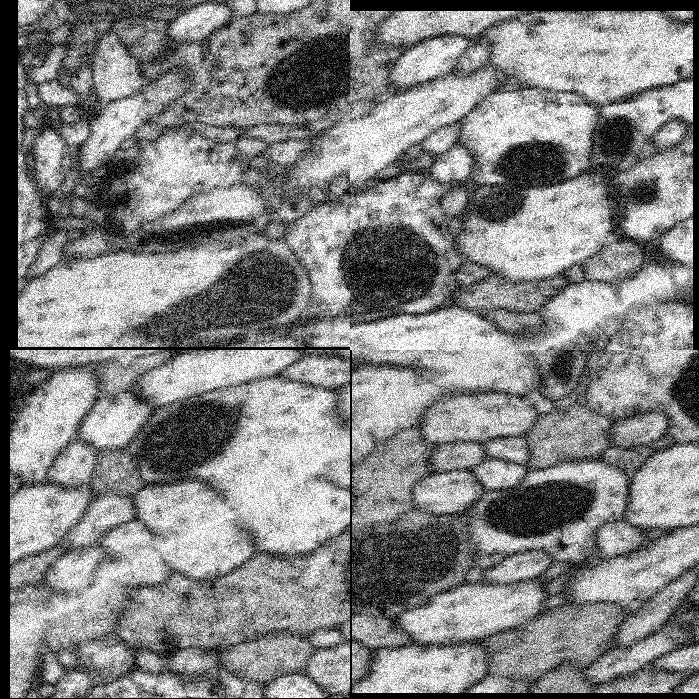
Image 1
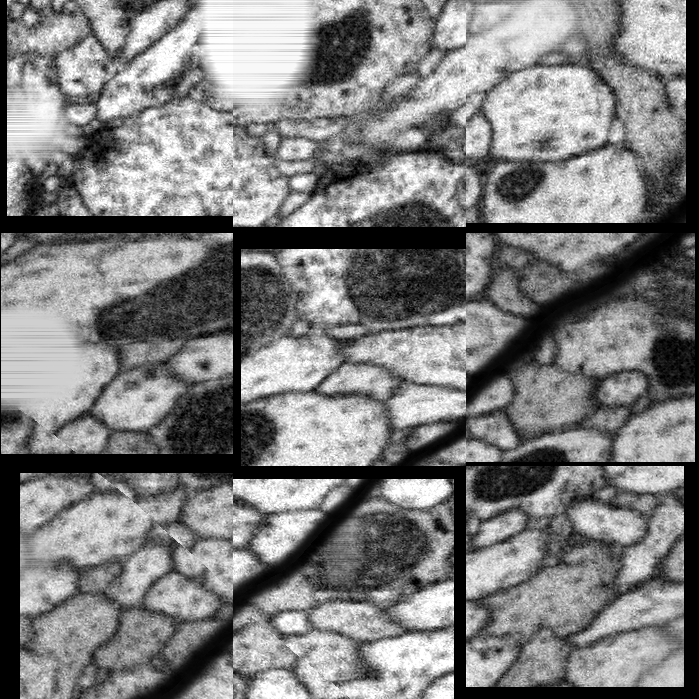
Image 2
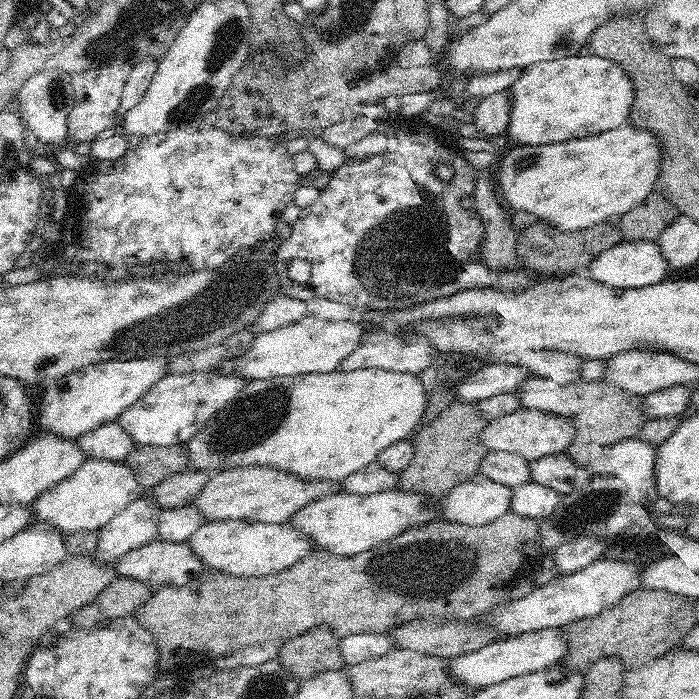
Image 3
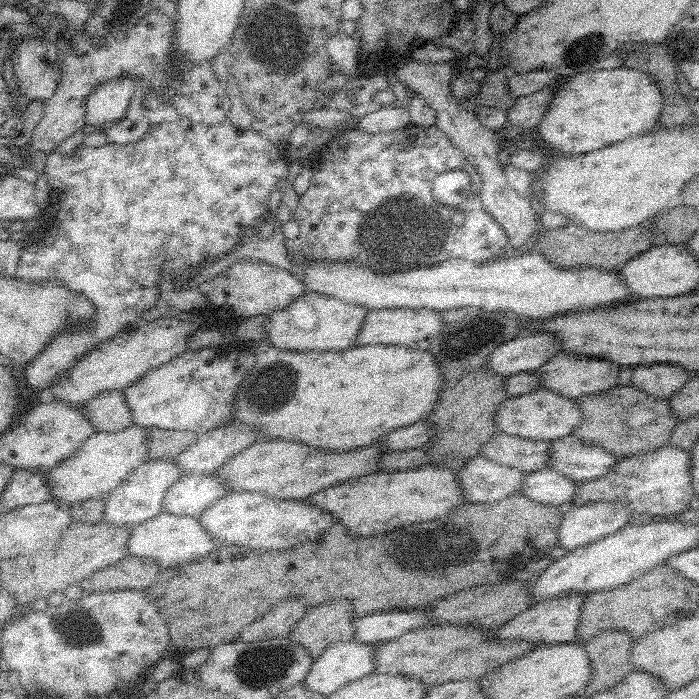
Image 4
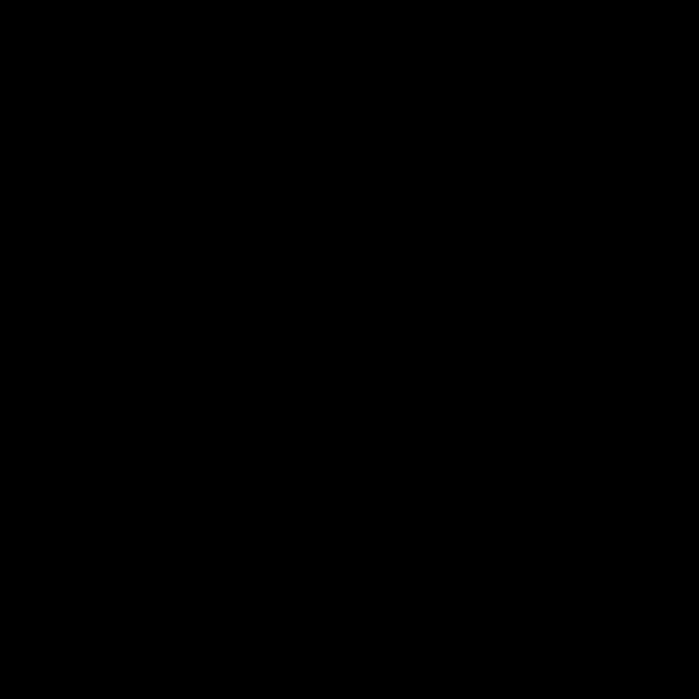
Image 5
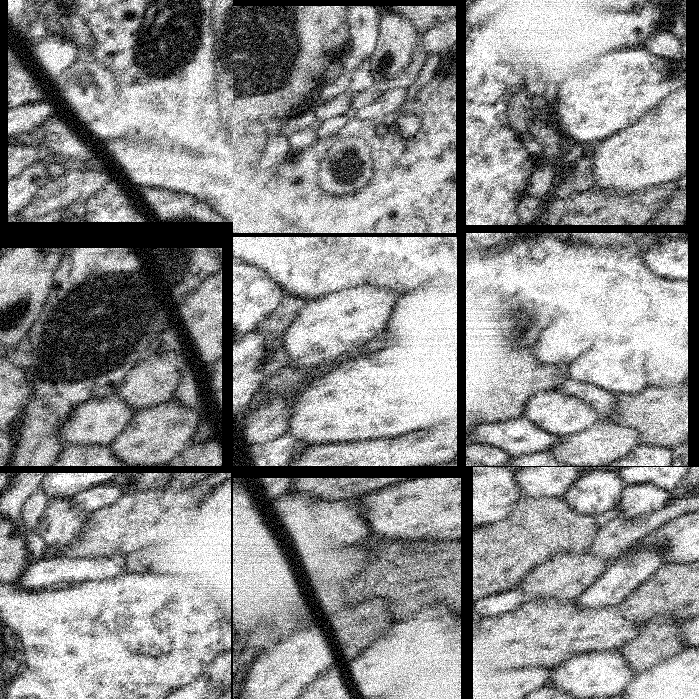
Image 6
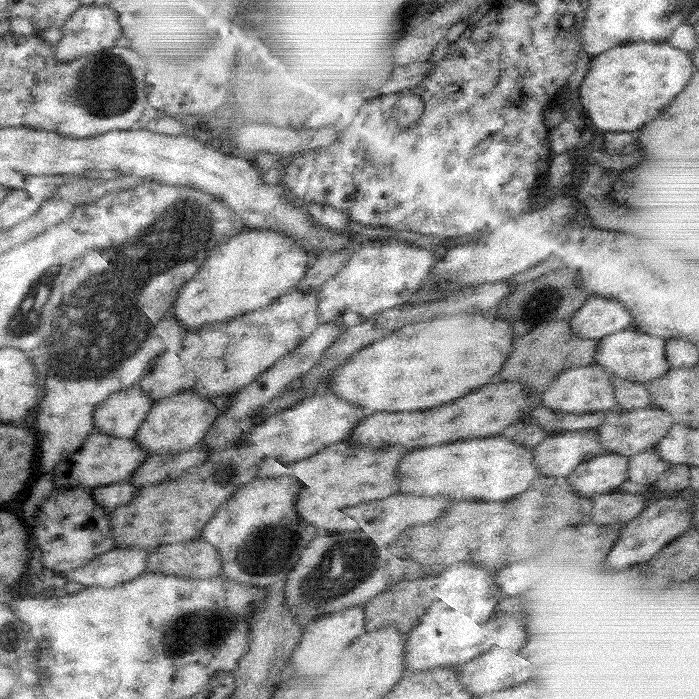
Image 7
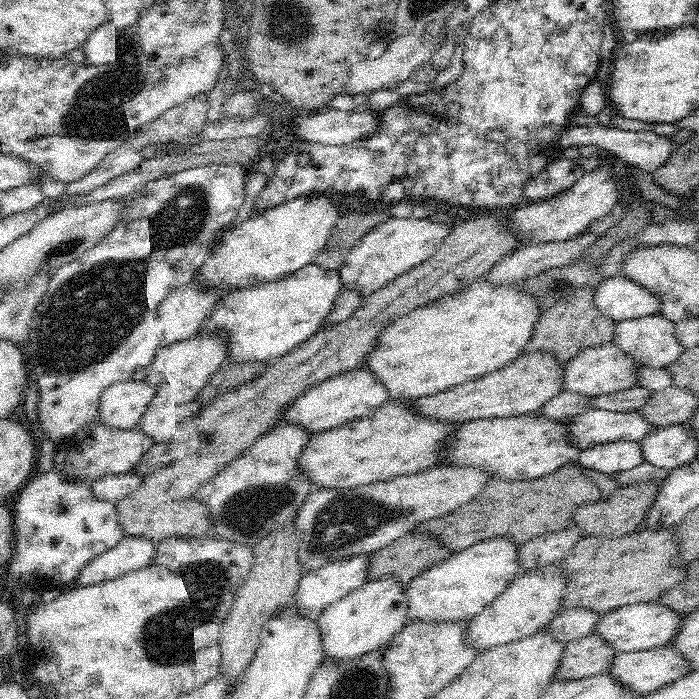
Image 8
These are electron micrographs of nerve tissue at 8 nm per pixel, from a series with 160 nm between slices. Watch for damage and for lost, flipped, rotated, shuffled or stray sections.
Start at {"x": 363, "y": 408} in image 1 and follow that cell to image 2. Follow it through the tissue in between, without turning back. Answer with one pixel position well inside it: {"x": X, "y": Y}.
{"x": 414, "y": 404}

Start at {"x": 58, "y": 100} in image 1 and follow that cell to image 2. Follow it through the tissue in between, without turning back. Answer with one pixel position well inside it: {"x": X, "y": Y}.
{"x": 84, "y": 70}

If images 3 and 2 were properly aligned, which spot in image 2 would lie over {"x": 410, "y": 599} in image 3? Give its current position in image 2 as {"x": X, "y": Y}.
{"x": 364, "y": 573}

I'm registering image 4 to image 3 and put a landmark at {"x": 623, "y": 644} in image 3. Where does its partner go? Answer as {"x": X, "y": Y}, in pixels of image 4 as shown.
{"x": 613, "y": 631}

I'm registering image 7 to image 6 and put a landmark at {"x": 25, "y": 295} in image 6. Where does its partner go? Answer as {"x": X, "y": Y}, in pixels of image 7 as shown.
{"x": 32, "y": 300}

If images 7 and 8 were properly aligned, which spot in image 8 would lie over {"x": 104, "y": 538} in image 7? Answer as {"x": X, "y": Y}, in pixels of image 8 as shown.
{"x": 88, "y": 542}

